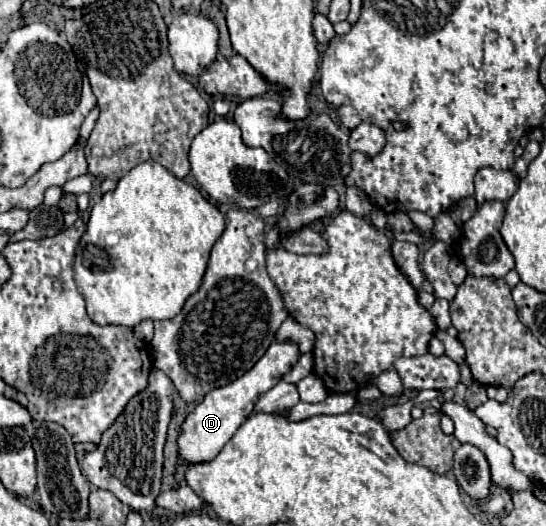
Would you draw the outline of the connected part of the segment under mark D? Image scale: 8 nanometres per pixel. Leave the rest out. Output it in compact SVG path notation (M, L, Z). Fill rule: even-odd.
M271 343L271 347L265 351L265 355L253 365L251 371L247 371L243 377L231 381L225 387L211 389L205 399L195 405L191 413L187 413L181 435L177 437L177 449L179 459L183 463L205 463L219 455L223 445L233 437L233 433L239 429L239 425L245 421L245 417L253 411L253 405L257 403L259 395L267 393L271 387L279 383L279 379L297 363L299 349L291 343Z

